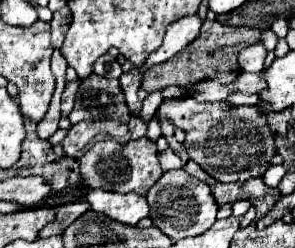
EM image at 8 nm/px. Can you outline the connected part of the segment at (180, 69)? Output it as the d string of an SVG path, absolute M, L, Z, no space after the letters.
M207 20L201 26L199 36L185 50L181 50L179 54L175 54L171 60L167 60L163 64L149 68L149 74L145 74L145 78L143 78L143 88L153 92L153 90L163 90L169 84L175 84L175 86L181 86L183 90L189 90L205 78L217 80L221 84L229 84L241 74L241 68L237 64L237 54L243 48L257 44L259 40L261 40L259 28L247 28L247 26L235 28L235 26L225 26L221 22L209 22Z

